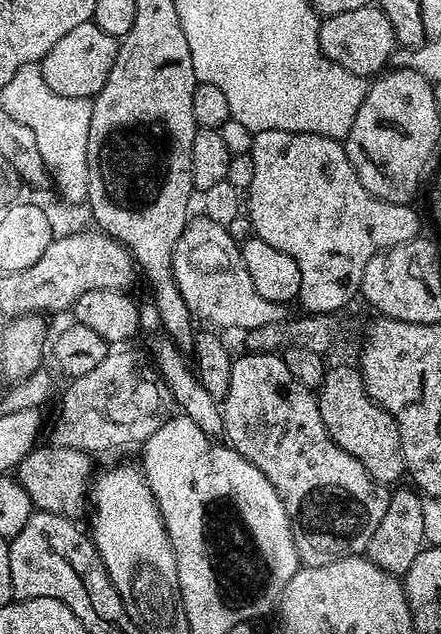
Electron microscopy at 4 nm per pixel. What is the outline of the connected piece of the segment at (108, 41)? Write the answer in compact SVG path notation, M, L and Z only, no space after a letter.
M93 20L80 24L80 28L72 28L68 36L56 40L52 48L41 60L44 84L65 98L88 98L101 92L108 76L112 72L112 64L116 64L119 39L105 34Z

